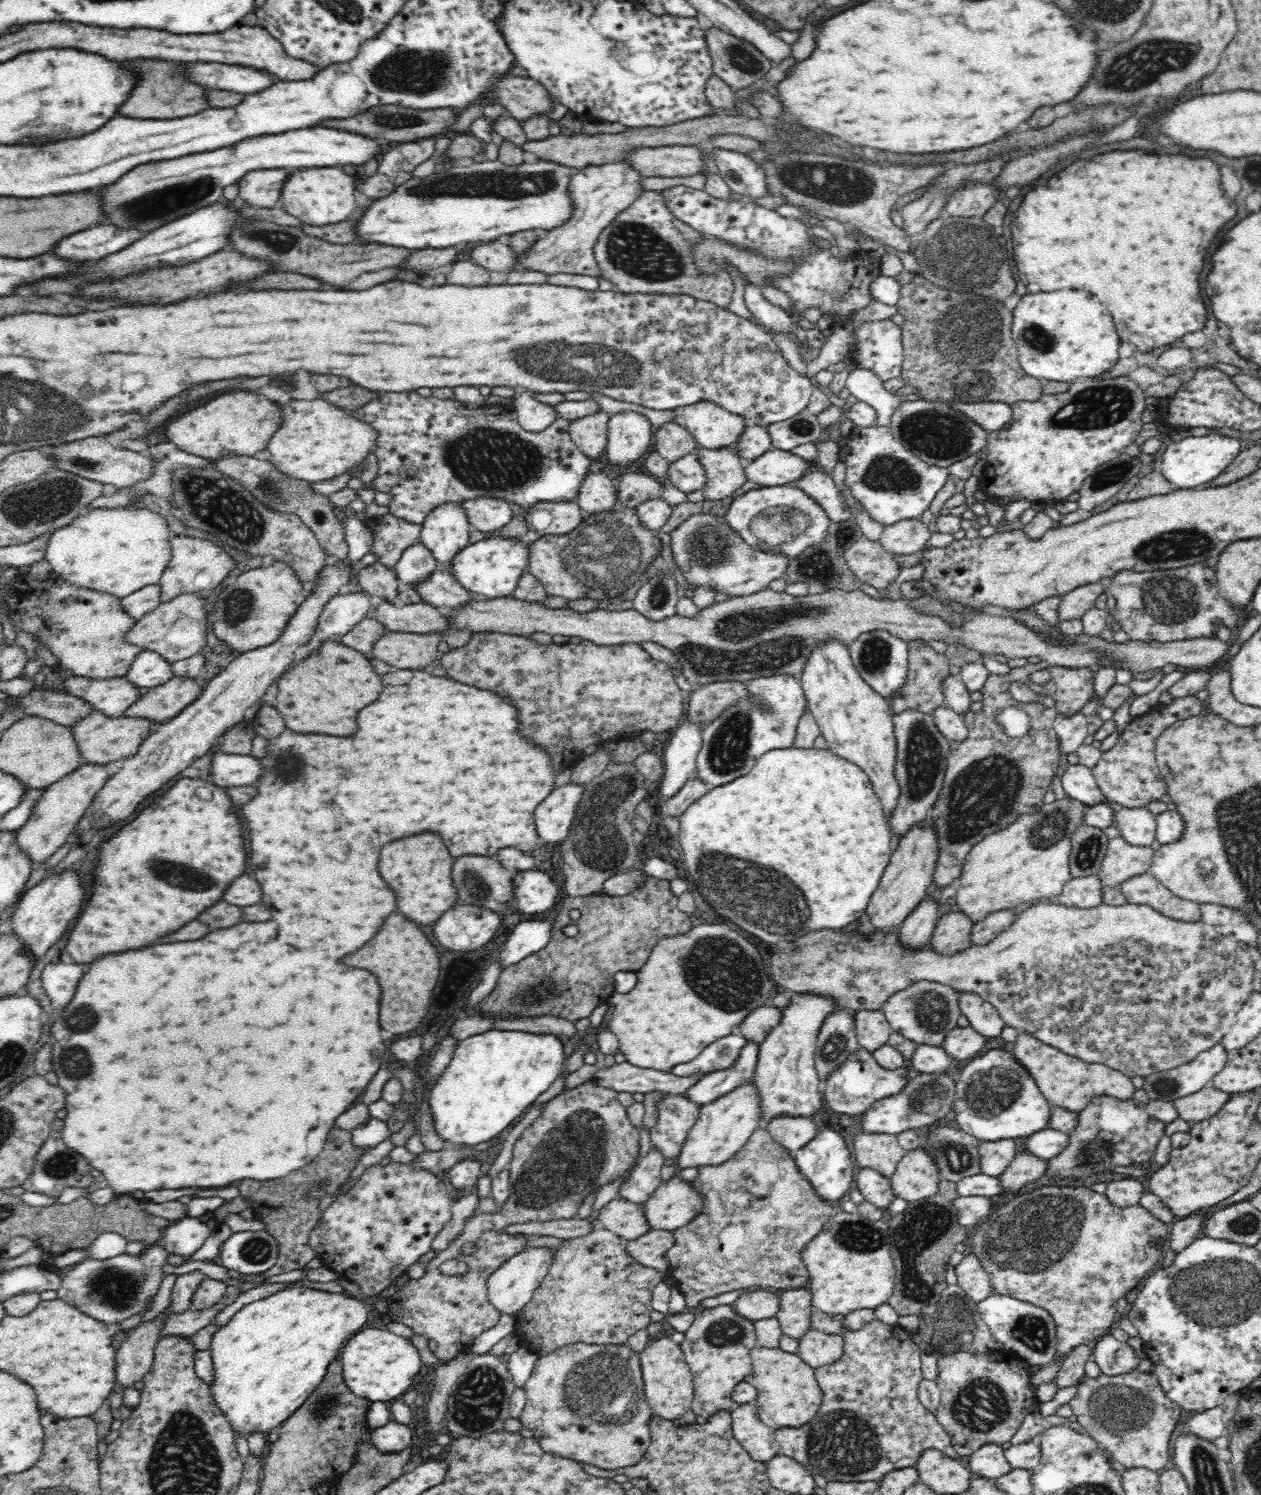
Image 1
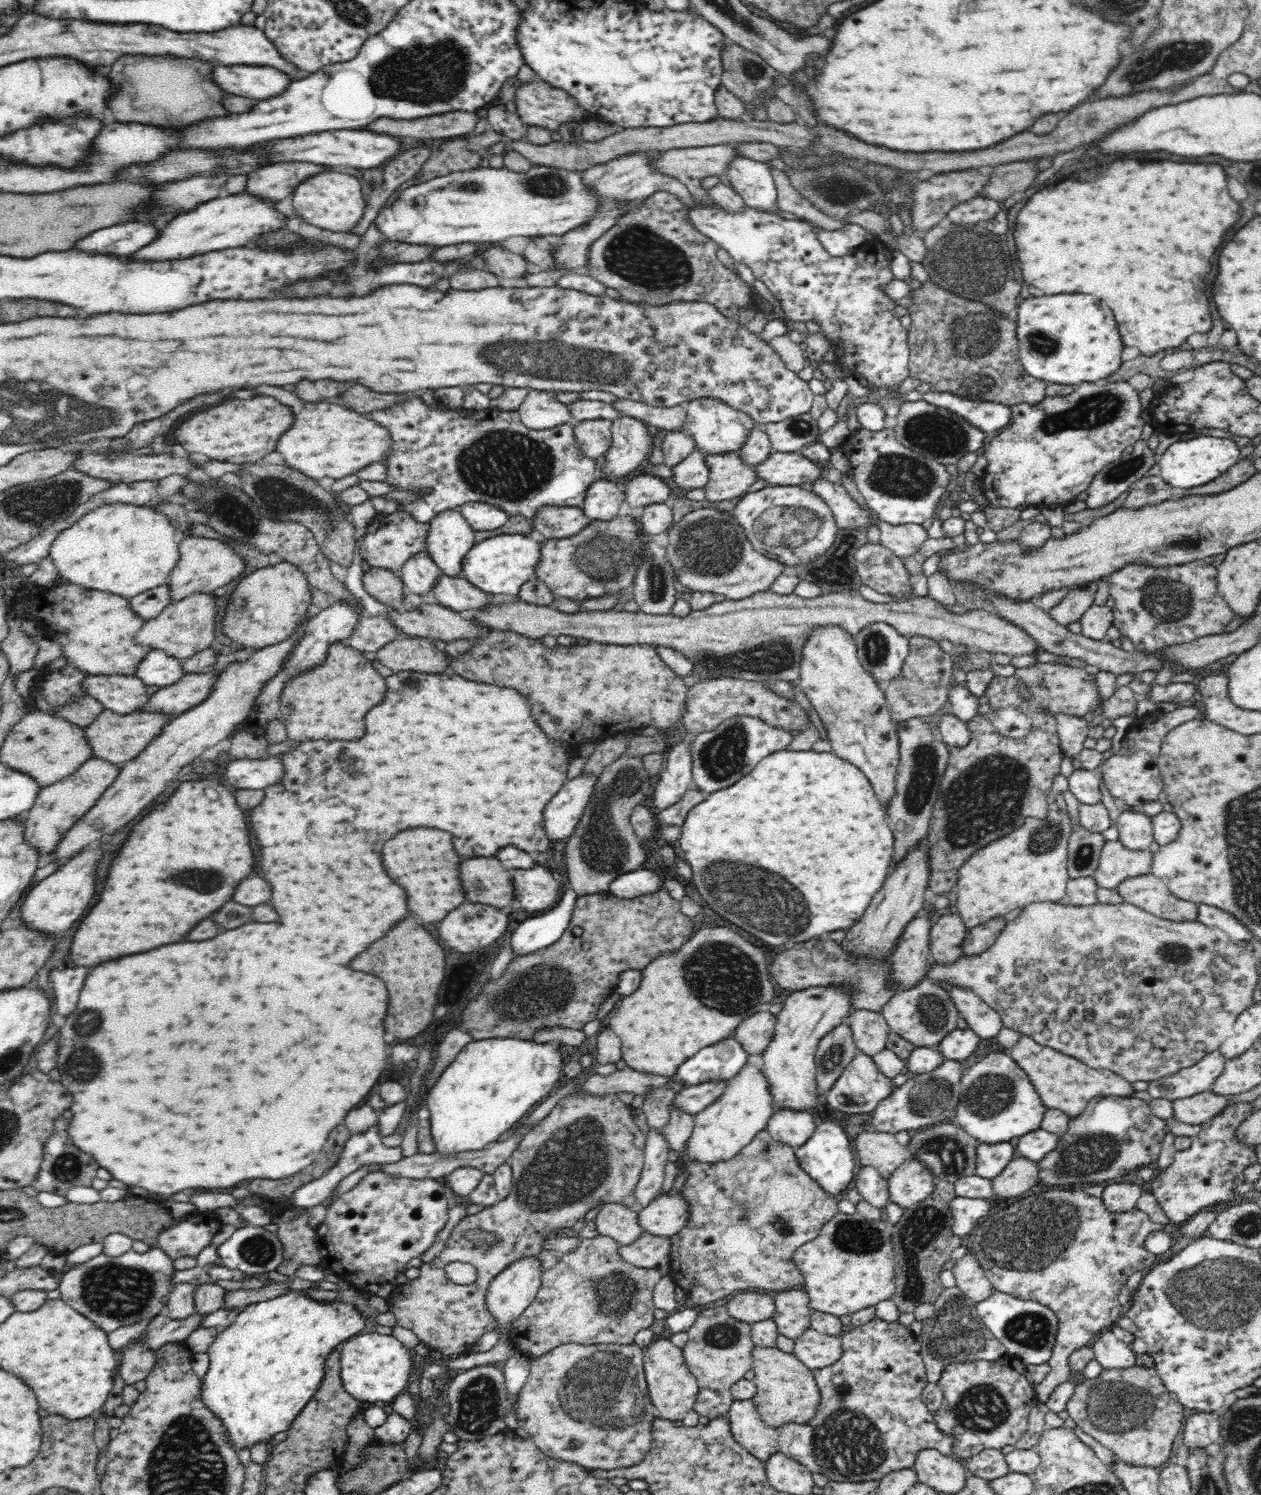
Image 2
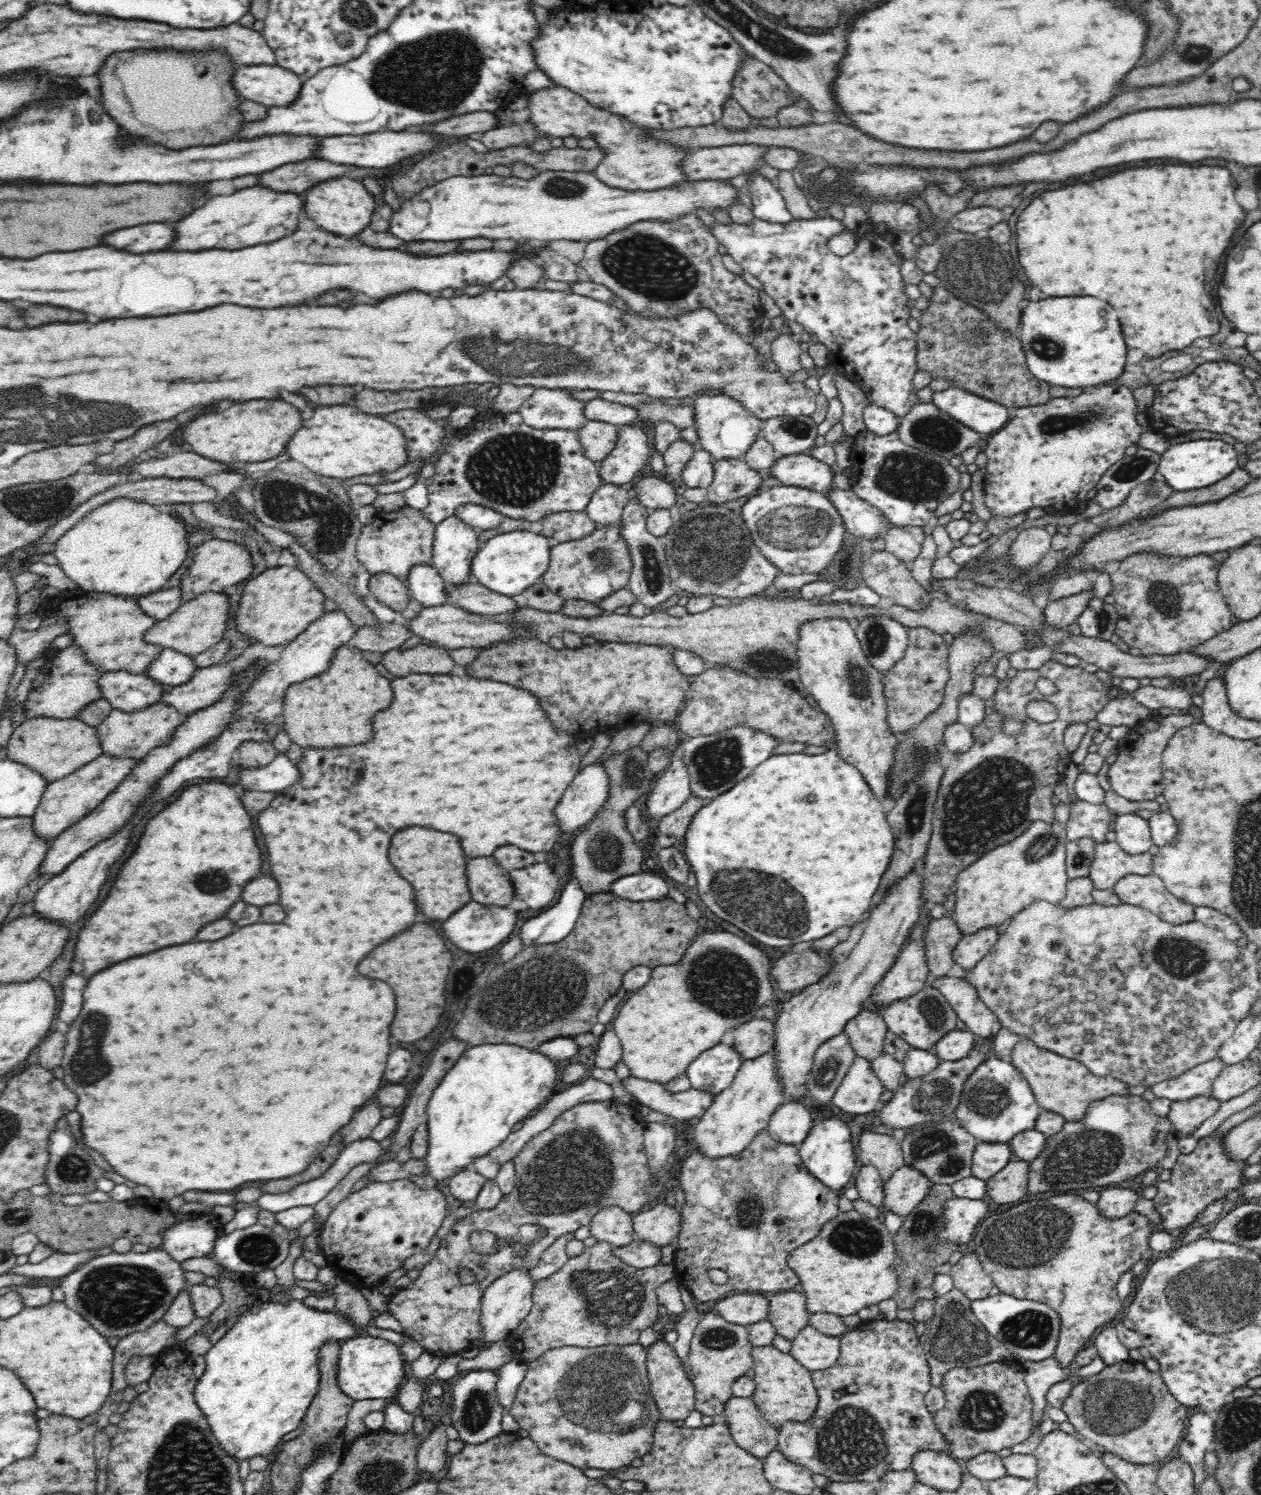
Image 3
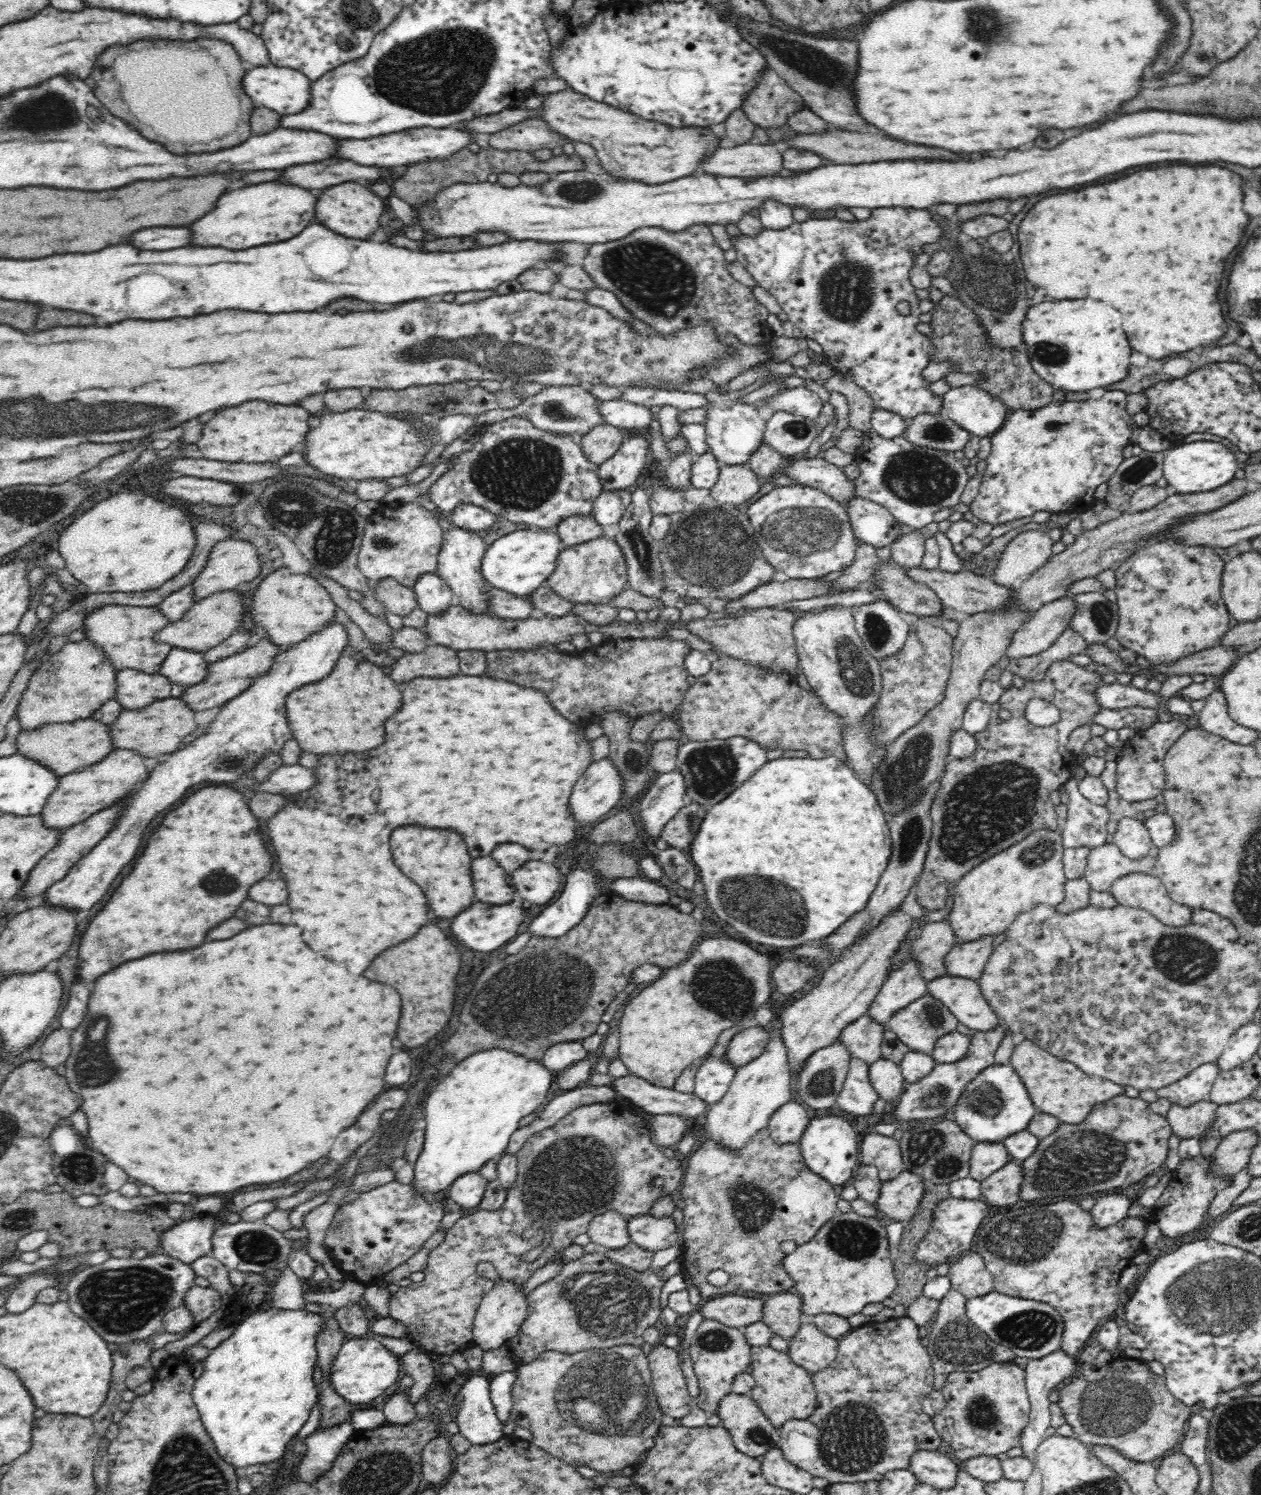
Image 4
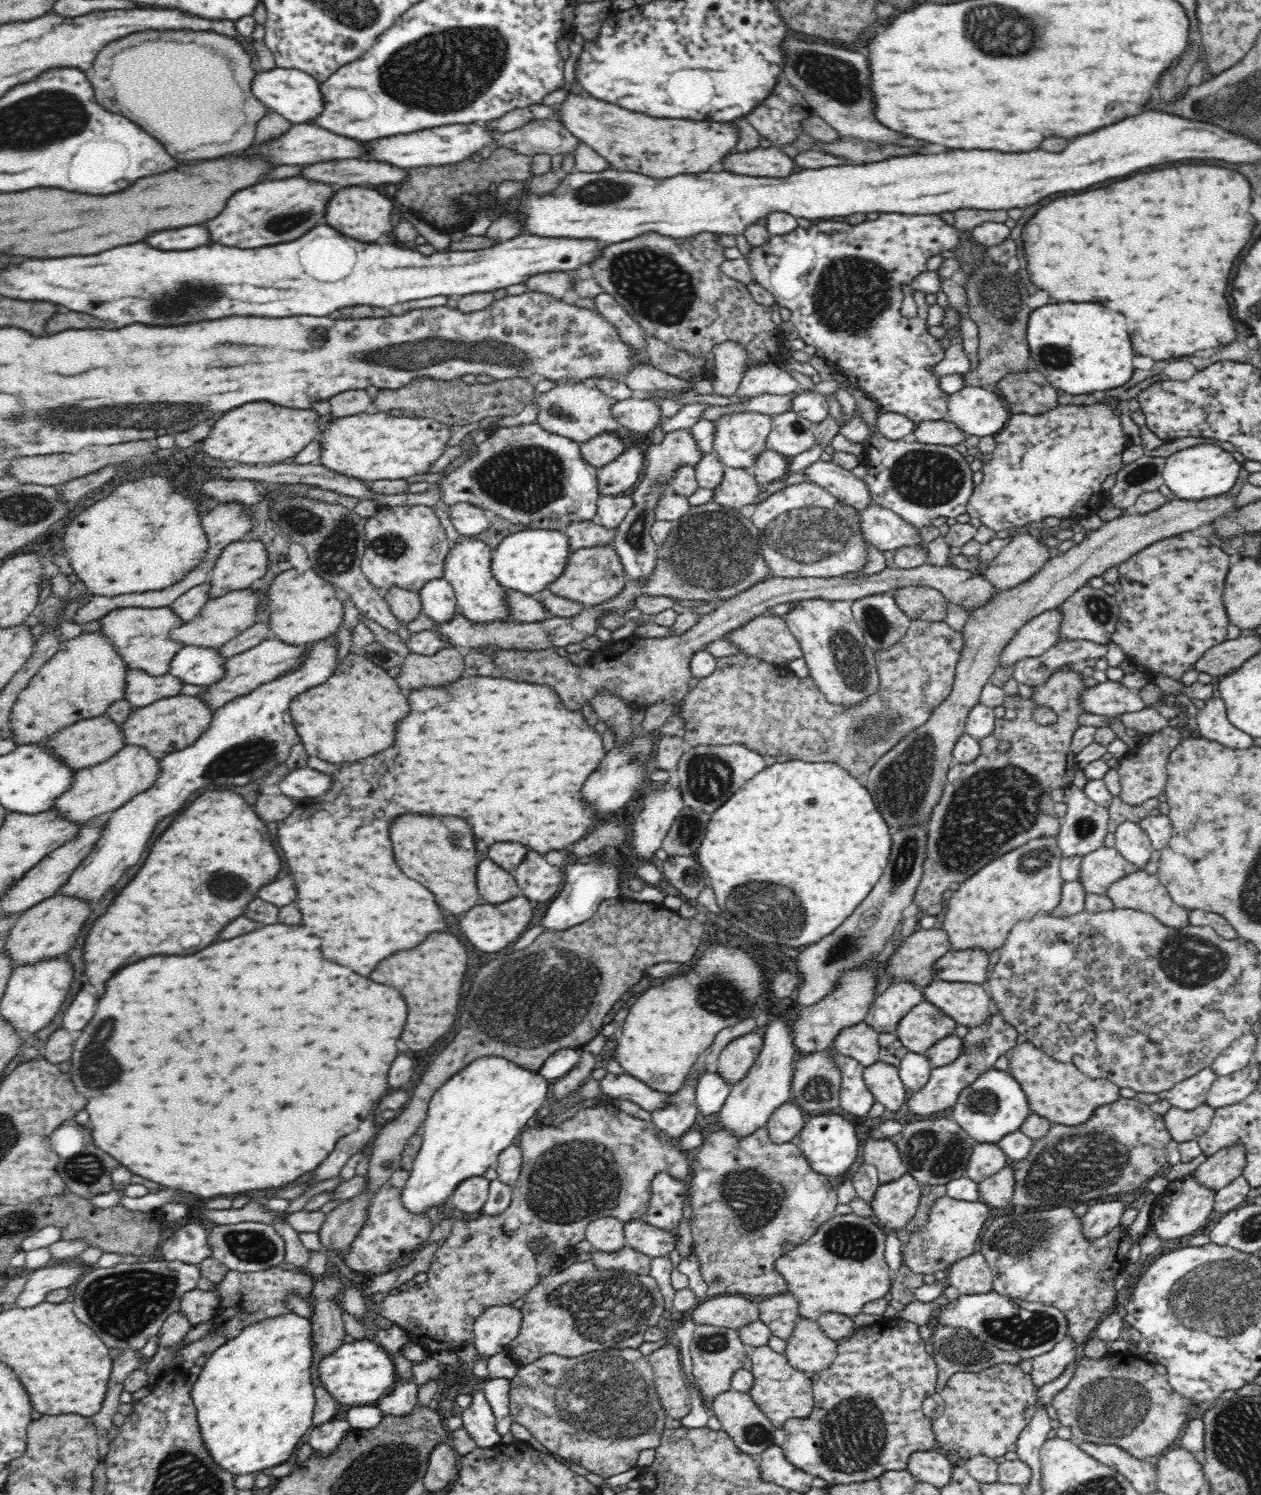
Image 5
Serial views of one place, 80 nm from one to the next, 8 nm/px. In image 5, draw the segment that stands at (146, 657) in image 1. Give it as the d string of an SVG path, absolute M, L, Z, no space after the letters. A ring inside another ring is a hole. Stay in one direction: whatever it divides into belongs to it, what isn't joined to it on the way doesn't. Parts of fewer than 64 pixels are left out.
M187 646L172 659L170 674L185 684L212 686L225 677L227 656L220 649Z

